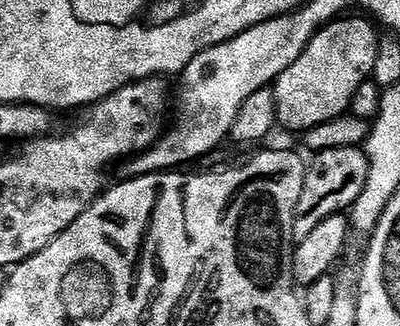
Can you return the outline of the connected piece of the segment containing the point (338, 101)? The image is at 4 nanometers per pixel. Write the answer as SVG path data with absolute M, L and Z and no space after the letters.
M337 18L320 29L306 50L276 79L276 118L281 129L303 134L322 122L345 115L352 107L358 86L369 83L381 37L371 19Z

